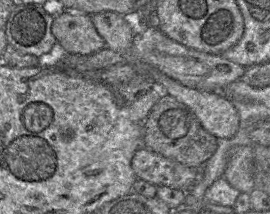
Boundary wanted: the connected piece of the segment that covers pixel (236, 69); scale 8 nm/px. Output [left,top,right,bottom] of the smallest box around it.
[132,25,245,91]

